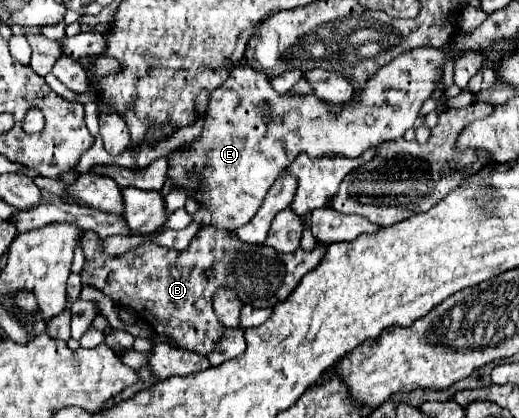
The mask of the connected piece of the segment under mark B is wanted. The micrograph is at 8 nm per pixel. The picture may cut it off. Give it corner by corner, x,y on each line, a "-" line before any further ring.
203,226
197,232
197,236
189,242
189,248
185,250
163,248
153,242
143,242
135,250
123,256
111,258
101,252
101,238
95,232
85,232
83,252
85,252
87,262
81,272
81,280
83,284
93,284
103,294
107,294
117,304
117,308
125,308
137,318
141,318
153,332
171,338
177,348
185,348
197,354
209,354
225,330
213,312
213,296
219,288
233,288
239,300
243,304
251,304
253,308
271,308
277,302
283,302
297,288
297,284
307,272
317,268
317,264
325,256
325,250
327,250
327,244
317,242
317,246
309,252
303,248
297,248
291,254
281,254
281,252
275,252
275,248
267,244
243,242
231,230

